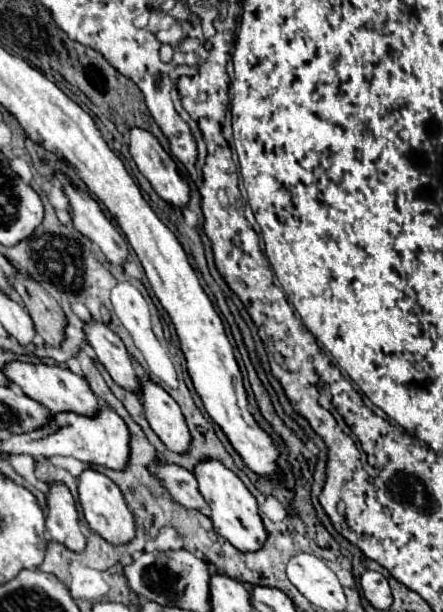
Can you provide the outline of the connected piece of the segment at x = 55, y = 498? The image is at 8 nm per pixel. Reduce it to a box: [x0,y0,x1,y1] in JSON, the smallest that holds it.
[46,482,84,550]

